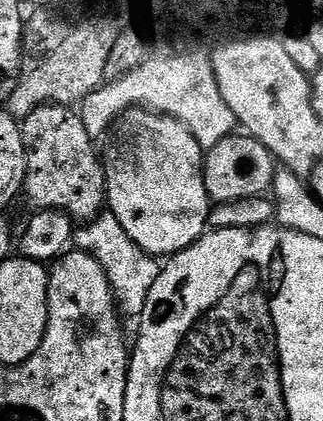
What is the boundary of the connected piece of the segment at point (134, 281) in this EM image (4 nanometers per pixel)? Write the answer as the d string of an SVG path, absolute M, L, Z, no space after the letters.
M104 211L97 215L94 220L83 224L75 230L73 236L75 246L85 253L92 254L108 275L111 289L114 291L114 299L117 310L126 318L141 318L144 305L148 299L148 292L152 284L159 278L161 262L144 252L144 250L131 239L131 236L120 226L114 213Z

